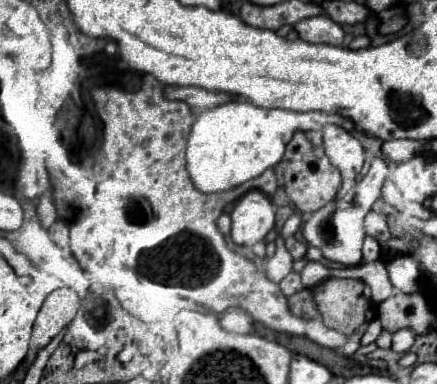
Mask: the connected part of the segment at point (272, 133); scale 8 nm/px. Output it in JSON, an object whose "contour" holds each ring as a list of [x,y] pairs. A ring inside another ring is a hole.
{"contour":[[[232,100],[216,108],[200,110],[194,118],[186,146],[186,170],[194,186],[204,194],[232,190],[276,166],[282,160],[286,144],[292,140],[294,132],[320,130],[324,124],[340,124],[348,130],[354,128],[346,122],[346,118],[338,118],[338,114],[262,110],[248,100]]]}

